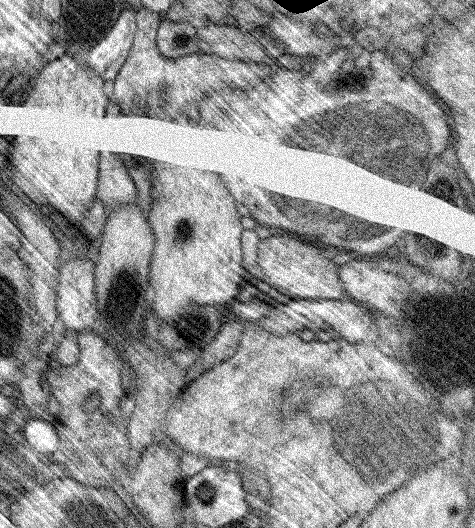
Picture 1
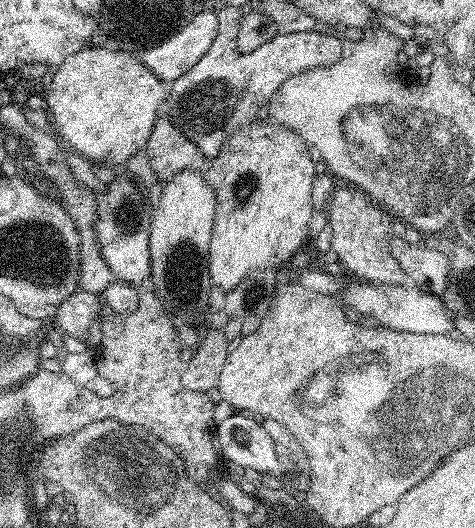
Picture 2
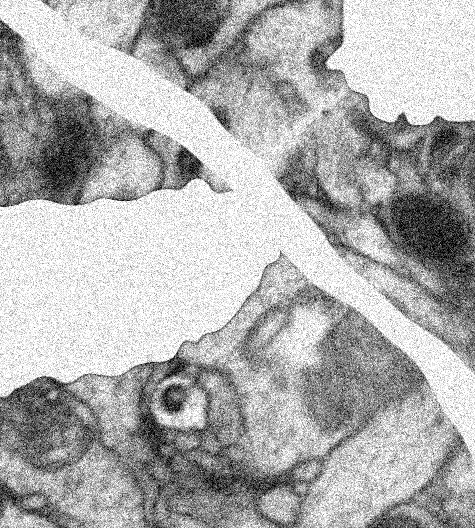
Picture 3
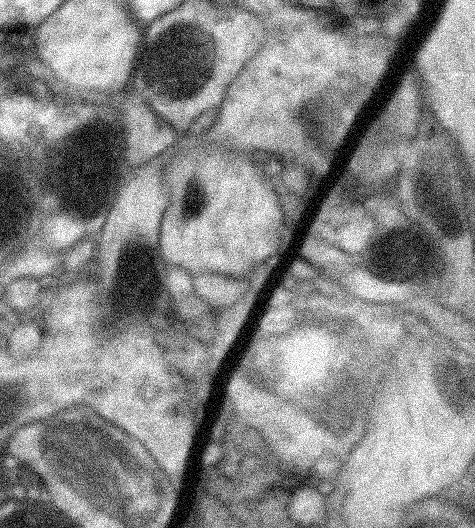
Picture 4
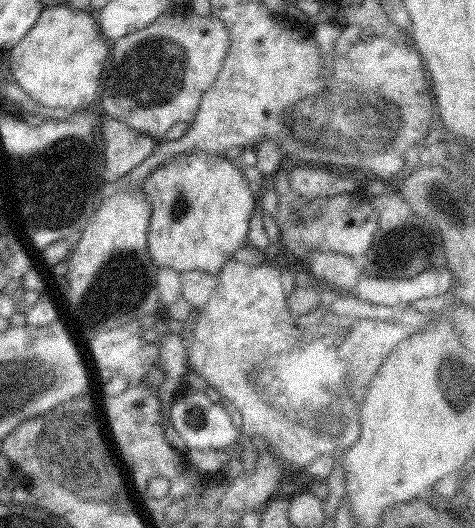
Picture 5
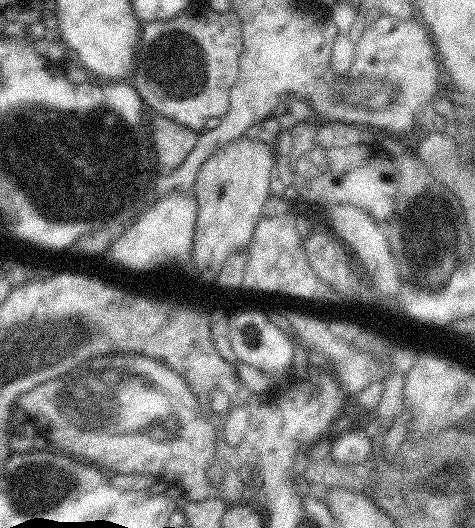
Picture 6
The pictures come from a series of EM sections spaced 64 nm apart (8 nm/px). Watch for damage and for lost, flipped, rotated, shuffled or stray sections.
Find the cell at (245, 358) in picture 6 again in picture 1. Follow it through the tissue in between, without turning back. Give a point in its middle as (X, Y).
(218, 498)

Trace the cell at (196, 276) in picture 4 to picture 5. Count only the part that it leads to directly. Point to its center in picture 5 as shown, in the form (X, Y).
(198, 286)

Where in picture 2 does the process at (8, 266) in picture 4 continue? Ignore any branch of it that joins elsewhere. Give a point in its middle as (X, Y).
(78, 197)

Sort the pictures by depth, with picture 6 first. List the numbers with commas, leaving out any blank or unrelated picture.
6, 5, 4, 3, 2, 1

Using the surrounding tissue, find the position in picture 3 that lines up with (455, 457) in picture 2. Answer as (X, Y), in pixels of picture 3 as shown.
(389, 415)

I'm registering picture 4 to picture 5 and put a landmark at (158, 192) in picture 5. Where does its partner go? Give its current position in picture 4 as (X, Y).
(172, 189)

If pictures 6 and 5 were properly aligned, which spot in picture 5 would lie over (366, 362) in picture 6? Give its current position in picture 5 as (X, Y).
(309, 431)

